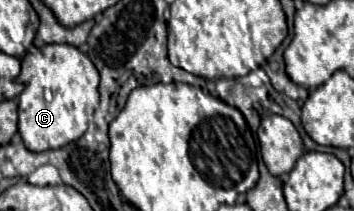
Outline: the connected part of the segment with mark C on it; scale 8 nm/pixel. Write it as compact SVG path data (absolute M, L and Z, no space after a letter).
M43 45L43 47L29 47L25 57L21 59L21 83L25 89L19 95L19 135L27 149L31 151L47 151L59 149L71 141L77 141L89 125L89 117L99 105L99 71L91 63L91 59L81 53L73 45Z

